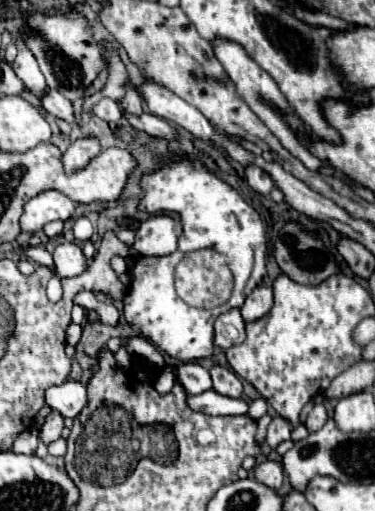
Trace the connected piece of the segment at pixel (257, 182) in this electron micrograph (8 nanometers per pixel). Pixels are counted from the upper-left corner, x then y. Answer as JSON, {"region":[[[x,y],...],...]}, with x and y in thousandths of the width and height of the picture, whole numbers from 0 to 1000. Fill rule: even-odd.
{"region":[[[683,321],[651,325],[651,341],[656,341],[656,352],[661,352],[661,364],[677,368],[683,376],[704,380],[704,384],[720,380],[736,368],[725,344],[709,333],[699,333],[693,325],[683,325]]]}

